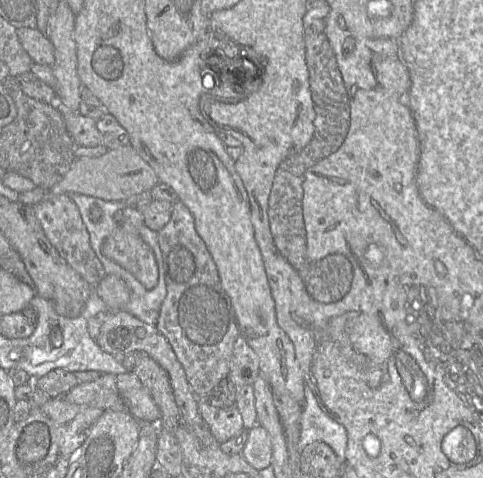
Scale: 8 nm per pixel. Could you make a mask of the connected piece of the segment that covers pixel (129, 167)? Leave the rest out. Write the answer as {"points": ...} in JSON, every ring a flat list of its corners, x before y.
{"points":[[129,144,99,157,79,157,49,193,75,193,105,201,125,201,145,191,151,191,159,183,153,168]]}

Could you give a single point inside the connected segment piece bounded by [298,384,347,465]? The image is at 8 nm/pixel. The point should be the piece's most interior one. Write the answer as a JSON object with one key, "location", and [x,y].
{"location":[316,425]}

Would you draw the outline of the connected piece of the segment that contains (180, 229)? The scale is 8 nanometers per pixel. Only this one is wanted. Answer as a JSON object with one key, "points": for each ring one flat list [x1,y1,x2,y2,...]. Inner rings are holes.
{"points":[[178,200,170,221,158,232,167,294,156,323,182,365,187,382,198,399,228,376,233,346,239,335,235,312,224,291,217,267,195,229,189,209]]}

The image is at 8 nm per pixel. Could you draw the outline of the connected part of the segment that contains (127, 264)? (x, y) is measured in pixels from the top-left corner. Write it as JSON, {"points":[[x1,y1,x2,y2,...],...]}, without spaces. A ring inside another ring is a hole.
{"points":[[126,206,122,211,124,223,119,224,115,231,108,236,102,245,103,254,126,271,131,273,146,289,154,288,158,283,158,266,152,248,140,237,139,229,144,225,140,211,132,206]]}

